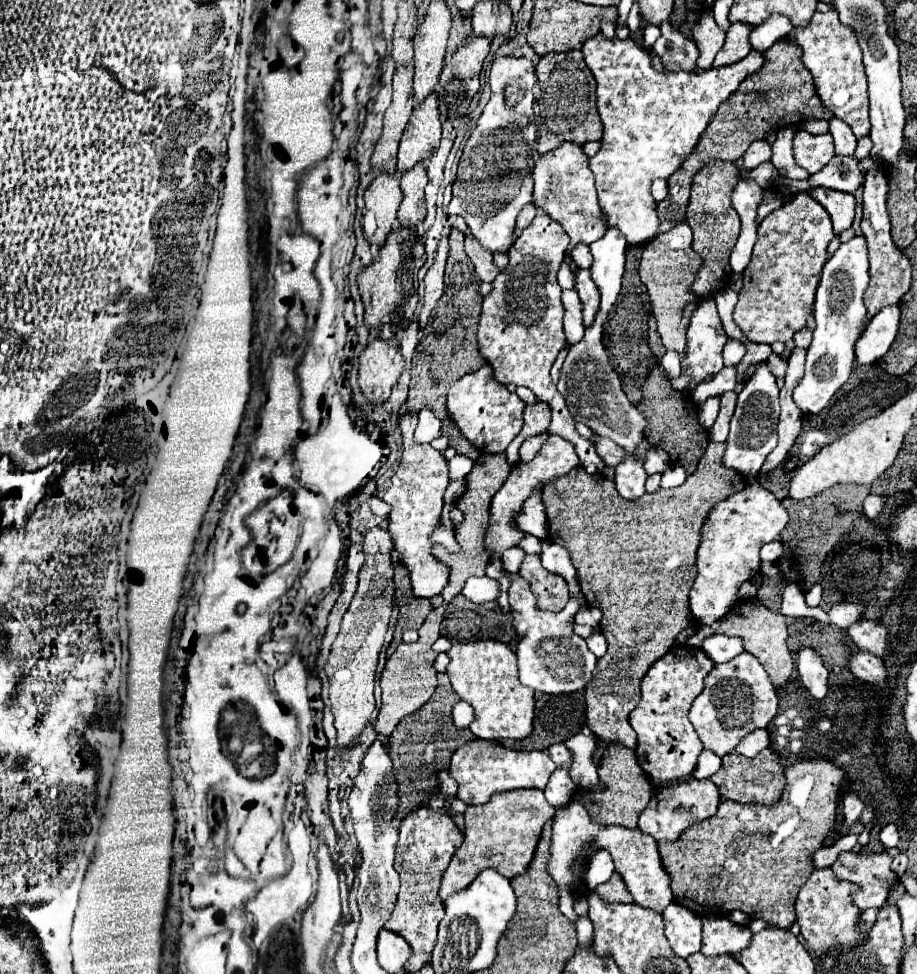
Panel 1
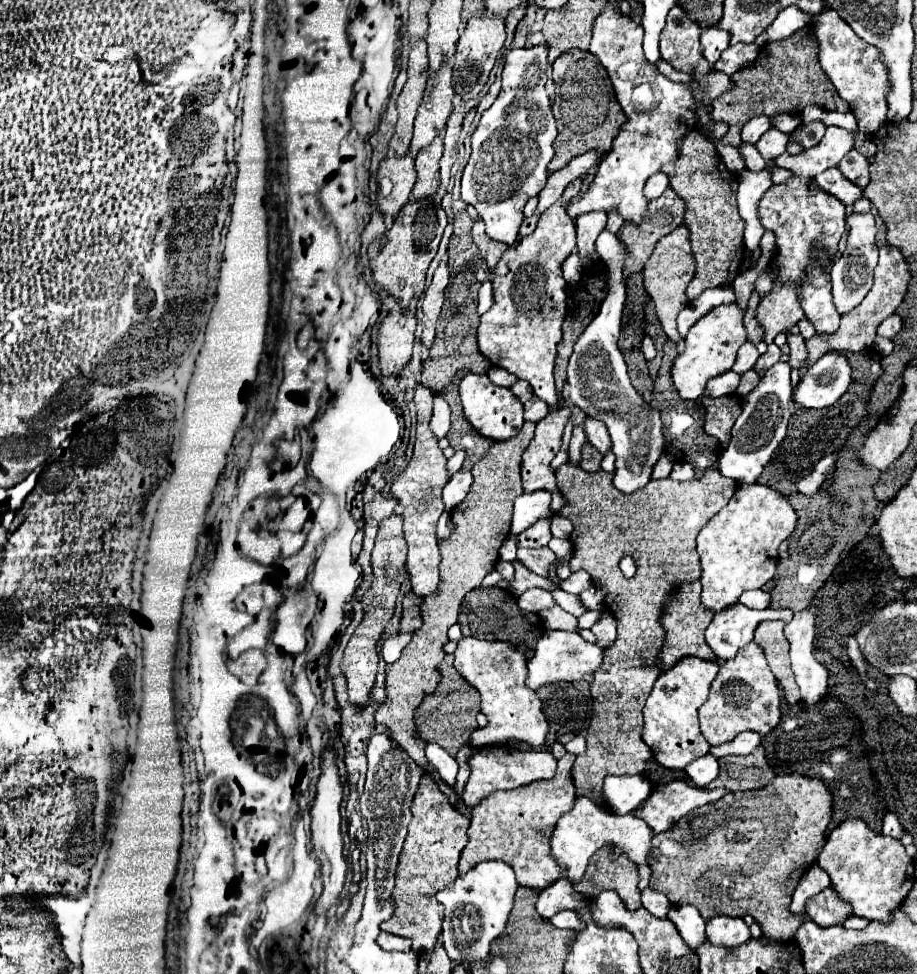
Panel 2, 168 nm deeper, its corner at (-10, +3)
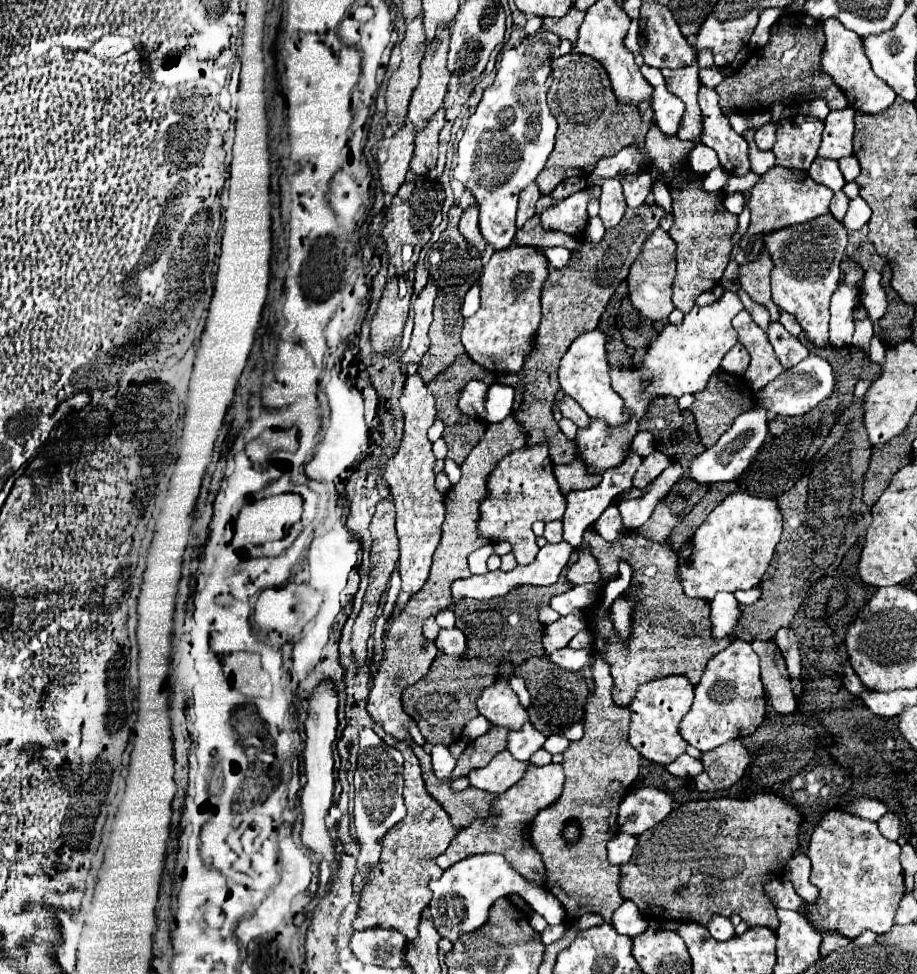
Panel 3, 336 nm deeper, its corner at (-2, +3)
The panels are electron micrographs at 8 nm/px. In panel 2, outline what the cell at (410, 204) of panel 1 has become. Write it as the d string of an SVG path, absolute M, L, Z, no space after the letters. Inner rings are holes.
M442 135L436 137L436 141L432 141L432 145L428 145L426 149L422 149L416 155L416 173L418 173L418 181L412 189L412 199L414 201L422 201L428 197L434 197L440 185L438 179L438 161L442 157Z

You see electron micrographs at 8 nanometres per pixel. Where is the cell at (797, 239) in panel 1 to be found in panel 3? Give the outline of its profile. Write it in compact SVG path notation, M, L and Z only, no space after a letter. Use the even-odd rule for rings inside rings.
M772 167L768 173L760 177L760 181L752 187L752 197L750 197L750 229L748 233L768 233L776 231L788 225L796 223L806 223L814 217L820 217L828 213L828 205L832 199L832 191L820 183L816 183L806 171L794 171L794 169L784 169L784 167Z

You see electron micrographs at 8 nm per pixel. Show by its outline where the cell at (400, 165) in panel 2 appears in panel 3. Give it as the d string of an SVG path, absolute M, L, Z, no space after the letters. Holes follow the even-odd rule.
M404 125L390 139L384 139L378 147L384 147L388 151L388 159L378 165L380 183L382 183L384 193L388 197L394 197L398 187L406 181L408 163L414 151L414 131Z

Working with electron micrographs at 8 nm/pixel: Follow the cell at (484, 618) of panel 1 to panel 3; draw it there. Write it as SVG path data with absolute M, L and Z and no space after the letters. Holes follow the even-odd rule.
M566 569L560 573L558 581L550 587L520 587L504 597L494 597L490 601L464 599L454 605L456 627L466 635L466 657L500 657L502 661L520 665L524 659L534 655L542 655L542 635L544 625L538 619L538 605L550 603L550 599L558 593L572 589L572 583L566 579Z

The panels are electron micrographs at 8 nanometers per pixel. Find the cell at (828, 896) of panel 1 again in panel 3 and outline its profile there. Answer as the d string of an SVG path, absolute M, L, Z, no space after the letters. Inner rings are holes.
M774 879L764 885L766 895L778 909L790 909L790 911L800 911L804 905L804 899L794 891L792 883L788 879Z

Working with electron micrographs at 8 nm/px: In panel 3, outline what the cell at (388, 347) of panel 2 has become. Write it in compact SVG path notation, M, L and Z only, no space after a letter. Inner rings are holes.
M394 275L386 283L372 319L372 347L378 353L396 349L400 345L412 291L414 287L412 281L408 281L408 275Z

